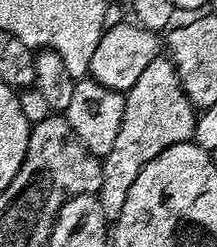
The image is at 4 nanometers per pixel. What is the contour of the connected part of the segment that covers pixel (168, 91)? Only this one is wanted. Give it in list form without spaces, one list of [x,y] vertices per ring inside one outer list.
[[[157,58],[150,62],[134,86],[126,92],[118,138],[114,138],[110,154],[102,157],[104,177],[98,199],[105,216],[119,216],[122,202],[126,202],[126,194],[130,186],[134,186],[134,178],[138,178],[140,171],[154,158],[158,158],[162,150],[192,140],[197,115],[197,109],[188,100],[172,61],[168,58]]]

